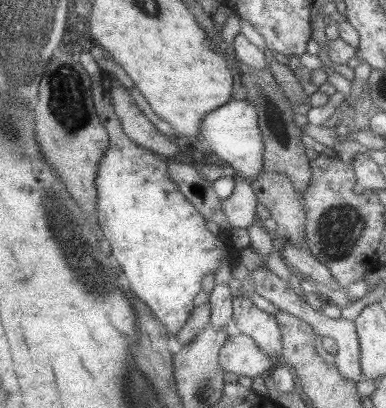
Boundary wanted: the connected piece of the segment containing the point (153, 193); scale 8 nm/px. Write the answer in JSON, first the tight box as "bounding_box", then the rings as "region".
{"bounding_box":[77,52,233,335],"region":[[[80,52],[77,60],[89,76],[92,103],[108,136],[108,148],[93,182],[96,223],[109,253],[129,279],[131,292],[153,312],[167,333],[175,335],[194,308],[192,301],[201,289],[201,279],[219,269],[222,257],[233,258],[231,241],[207,231],[204,217],[169,179],[168,160],[137,146],[123,132],[110,101],[111,74],[99,68],[89,52]]]}

